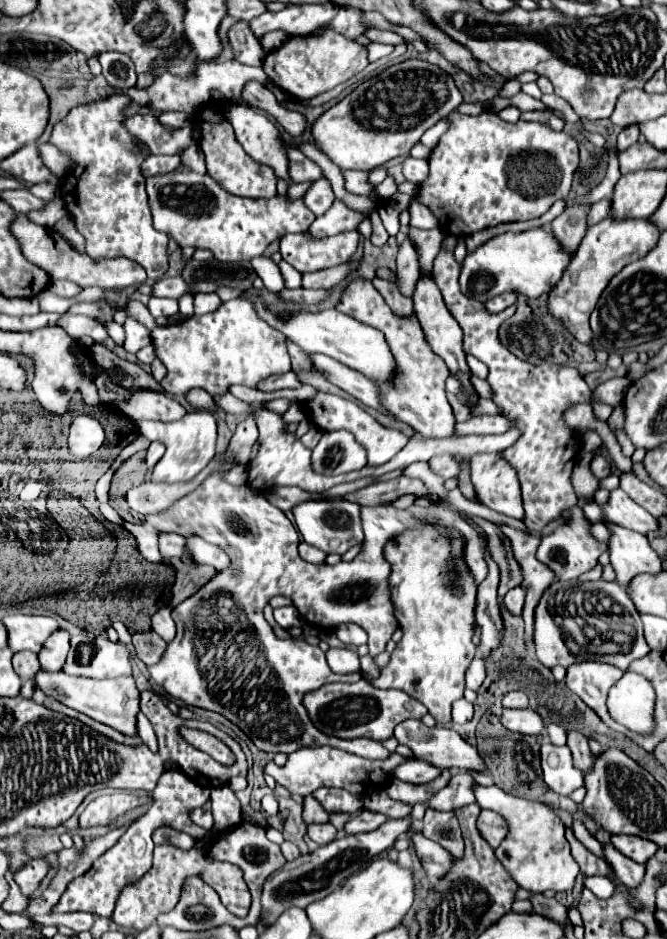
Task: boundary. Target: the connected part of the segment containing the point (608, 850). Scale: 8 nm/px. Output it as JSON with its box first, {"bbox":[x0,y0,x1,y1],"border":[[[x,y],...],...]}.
{"bbox":[603,843,645,887],"border":[[[603,843],[603,855],[605,855],[607,863],[611,863],[619,881],[623,881],[627,887],[637,887],[641,883],[641,879],[645,875],[645,865],[625,859],[625,855],[621,855],[613,847],[613,843]]]}

